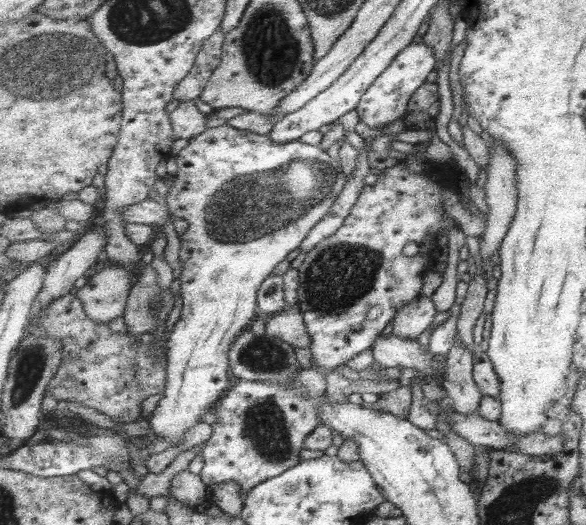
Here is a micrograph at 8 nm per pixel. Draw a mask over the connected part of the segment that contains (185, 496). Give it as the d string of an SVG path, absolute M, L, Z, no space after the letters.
M188 469L174 476L171 483L171 495L179 499L184 505L195 508L207 501L208 484L201 474L192 474Z

